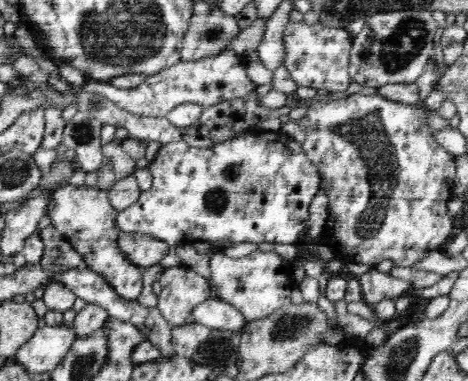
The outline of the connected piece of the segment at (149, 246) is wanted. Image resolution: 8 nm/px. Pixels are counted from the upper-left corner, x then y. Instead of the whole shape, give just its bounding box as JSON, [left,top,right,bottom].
[120,231,170,268]

